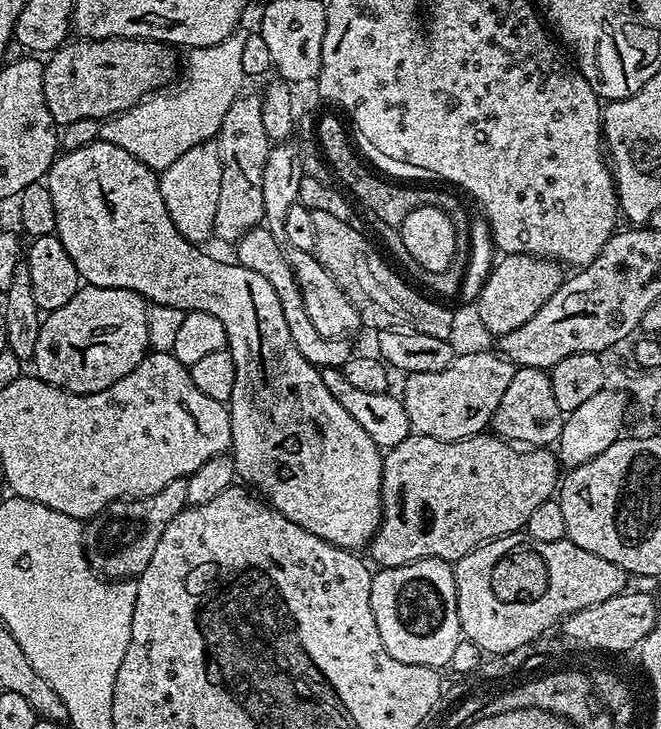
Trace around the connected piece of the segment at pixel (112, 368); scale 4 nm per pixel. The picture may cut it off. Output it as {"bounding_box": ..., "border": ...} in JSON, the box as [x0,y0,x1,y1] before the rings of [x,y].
{"bounding_box":[30,287,150,396],"border":[[[81,287],[79,292],[58,310],[47,313],[43,317],[38,343],[34,346],[30,364],[34,366],[34,375],[55,388],[73,392],[79,396],[89,396],[95,392],[106,390],[118,382],[118,378],[126,378],[130,370],[138,366],[150,351],[148,342],[148,314],[150,308],[143,296],[125,288],[93,288]]]}

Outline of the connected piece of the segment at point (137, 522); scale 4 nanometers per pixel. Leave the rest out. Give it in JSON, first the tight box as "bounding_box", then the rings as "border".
{"bounding_box":[86,479,188,578],"border":[[[187,479],[175,480],[139,502],[128,502],[123,507],[110,504],[99,516],[91,517],[86,524],[86,555],[93,569],[104,578],[139,578],[150,566],[162,530],[188,504],[187,485]]]}

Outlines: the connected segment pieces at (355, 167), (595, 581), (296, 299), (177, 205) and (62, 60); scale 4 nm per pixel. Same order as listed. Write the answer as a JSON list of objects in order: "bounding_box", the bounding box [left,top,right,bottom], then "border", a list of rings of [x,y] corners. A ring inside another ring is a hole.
[{"bounding_box":[316,115,470,246],"border":[[[321,115],[319,117],[316,126],[316,140],[319,141],[320,151],[324,160],[327,161],[329,169],[334,173],[335,178],[337,176],[337,178],[341,180],[339,183],[343,185],[353,197],[356,195],[357,198],[377,216],[377,221],[379,221],[380,224],[398,226],[404,221],[406,214],[410,214],[410,210],[418,210],[419,208],[437,208],[438,210],[445,212],[450,218],[450,222],[454,226],[457,245],[468,246],[470,244],[470,213],[468,214],[467,210],[460,205],[458,197],[451,196],[450,193],[443,192],[440,188],[411,188],[410,185],[404,184],[408,182],[393,182],[391,179],[377,174],[358,155],[353,141],[350,139],[350,132],[346,127],[345,121],[341,119],[339,115],[336,116],[323,117]],[[375,174],[380,175],[381,177],[375,176]]]},{"bounding_box":[454,534,629,656],"border":[[[513,534],[510,536],[499,536],[497,540],[490,540],[486,544],[480,544],[470,554],[466,554],[461,560],[455,561],[454,571],[456,574],[456,601],[458,602],[458,618],[460,619],[460,630],[463,639],[474,642],[481,653],[500,656],[510,650],[515,650],[518,646],[523,646],[531,640],[536,640],[545,635],[558,622],[563,622],[568,617],[574,615],[578,610],[586,610],[598,602],[606,602],[606,598],[614,598],[619,592],[625,591],[629,587],[629,573],[622,570],[622,566],[614,566],[614,562],[606,562],[606,558],[598,558],[598,554],[590,554],[582,550],[574,541],[567,538],[558,542],[538,542],[526,534]]]},{"bounding_box":[234,226,354,369],"border":[[[265,226],[251,228],[243,238],[235,241],[234,248],[236,248],[234,260],[241,269],[249,268],[250,271],[257,272],[260,280],[270,282],[270,286],[274,286],[274,294],[278,294],[278,302],[282,302],[282,314],[286,314],[286,326],[290,326],[290,338],[294,338],[294,346],[298,346],[302,358],[306,358],[319,369],[343,369],[346,361],[354,354],[354,348],[348,345],[350,343],[347,339],[323,337],[314,328],[309,314],[304,309],[303,295],[300,293],[295,274],[288,265],[285,249],[270,236],[270,230]]]},{"bounding_box":[158,142,222,242],"border":[[[209,142],[186,150],[186,154],[182,154],[182,158],[178,158],[172,165],[159,173],[158,179],[162,202],[166,202],[166,210],[176,229],[187,240],[193,242],[204,242],[200,240],[206,239],[207,236],[211,237],[213,235],[214,210],[218,210],[218,190],[222,186],[222,162],[220,161],[219,147],[215,143]]]},{"bounding_box":[43,37,158,128],"border":[[[136,37],[80,38],[78,42],[72,40],[62,44],[51,53],[44,67],[43,93],[46,94],[47,109],[50,110],[53,123],[65,128],[84,119],[109,119],[132,108],[153,89],[158,62],[157,48],[153,41]]]}]

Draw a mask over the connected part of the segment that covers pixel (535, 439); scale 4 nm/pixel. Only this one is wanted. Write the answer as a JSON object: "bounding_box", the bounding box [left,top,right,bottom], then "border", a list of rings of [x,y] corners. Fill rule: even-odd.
{"bounding_box":[490,367,564,446],"border":[[[517,367],[510,386],[502,393],[502,402],[498,402],[498,410],[494,410],[490,428],[501,440],[520,446],[552,446],[560,439],[564,418],[554,398],[551,375],[542,368]]]}

